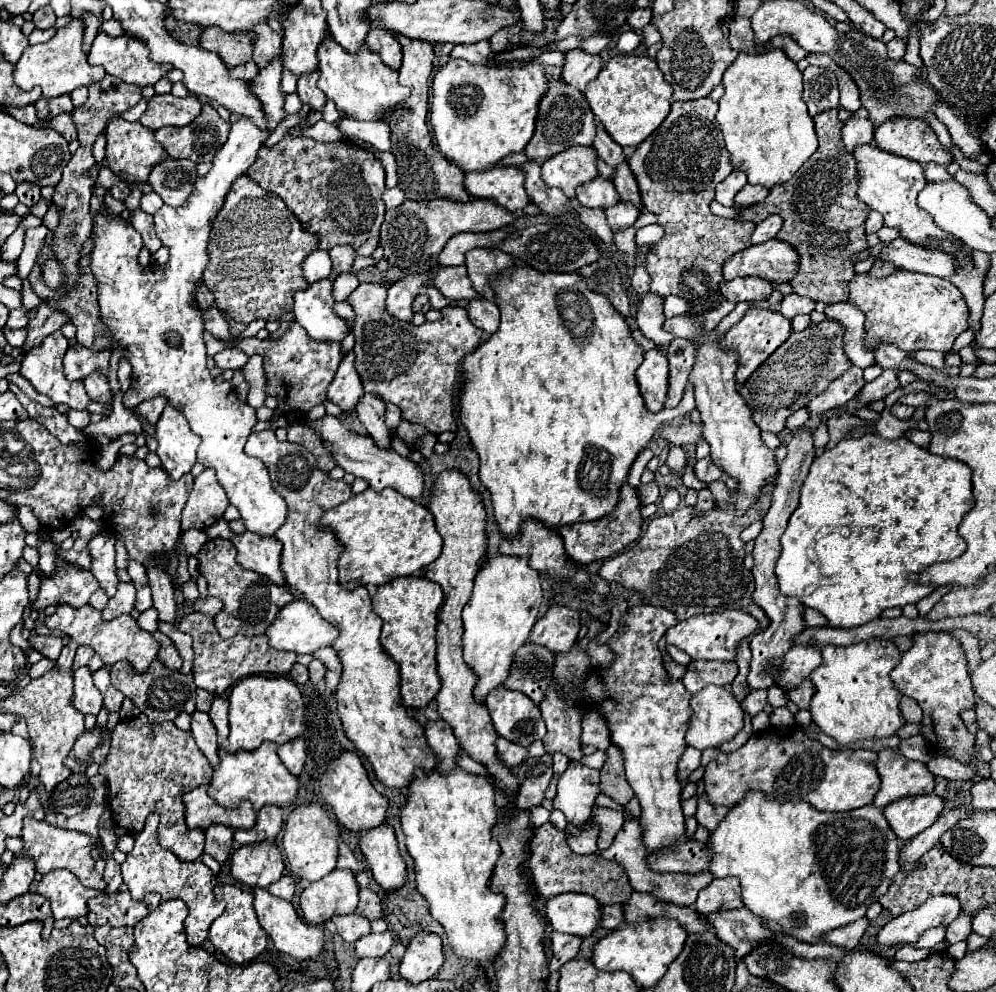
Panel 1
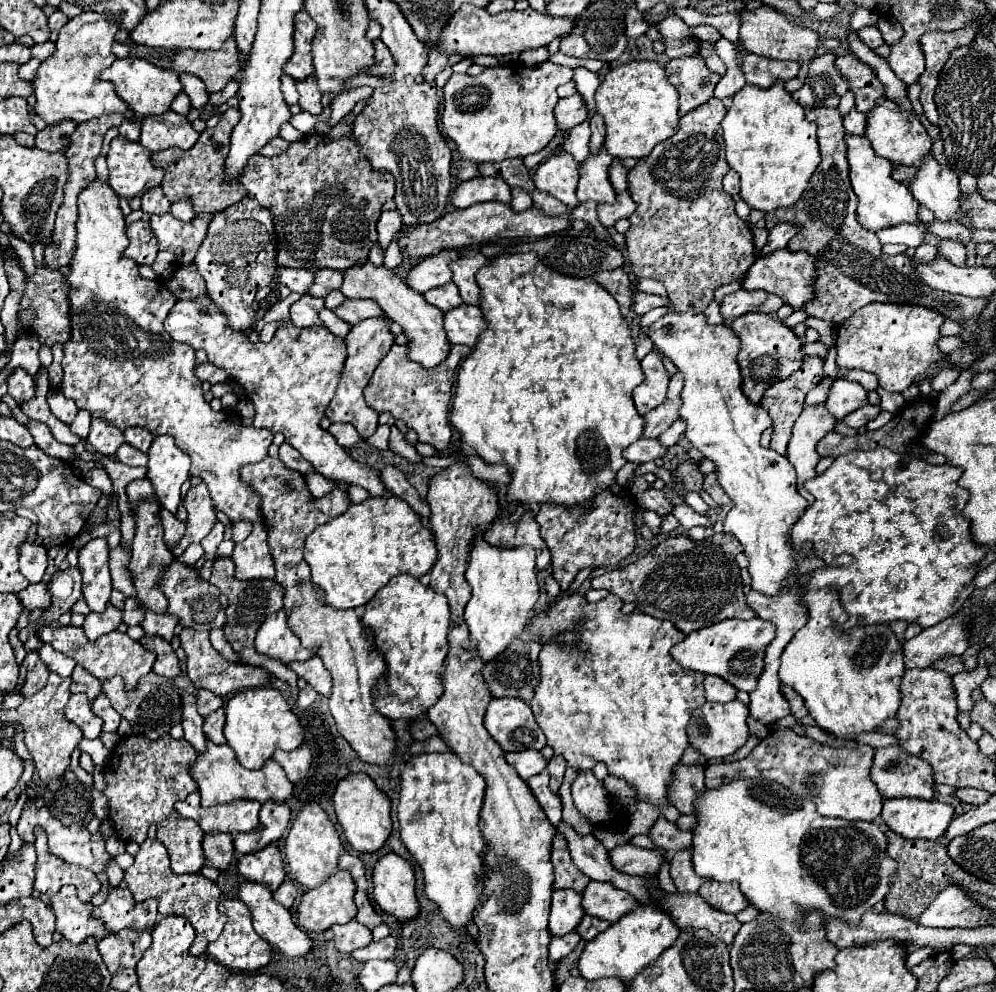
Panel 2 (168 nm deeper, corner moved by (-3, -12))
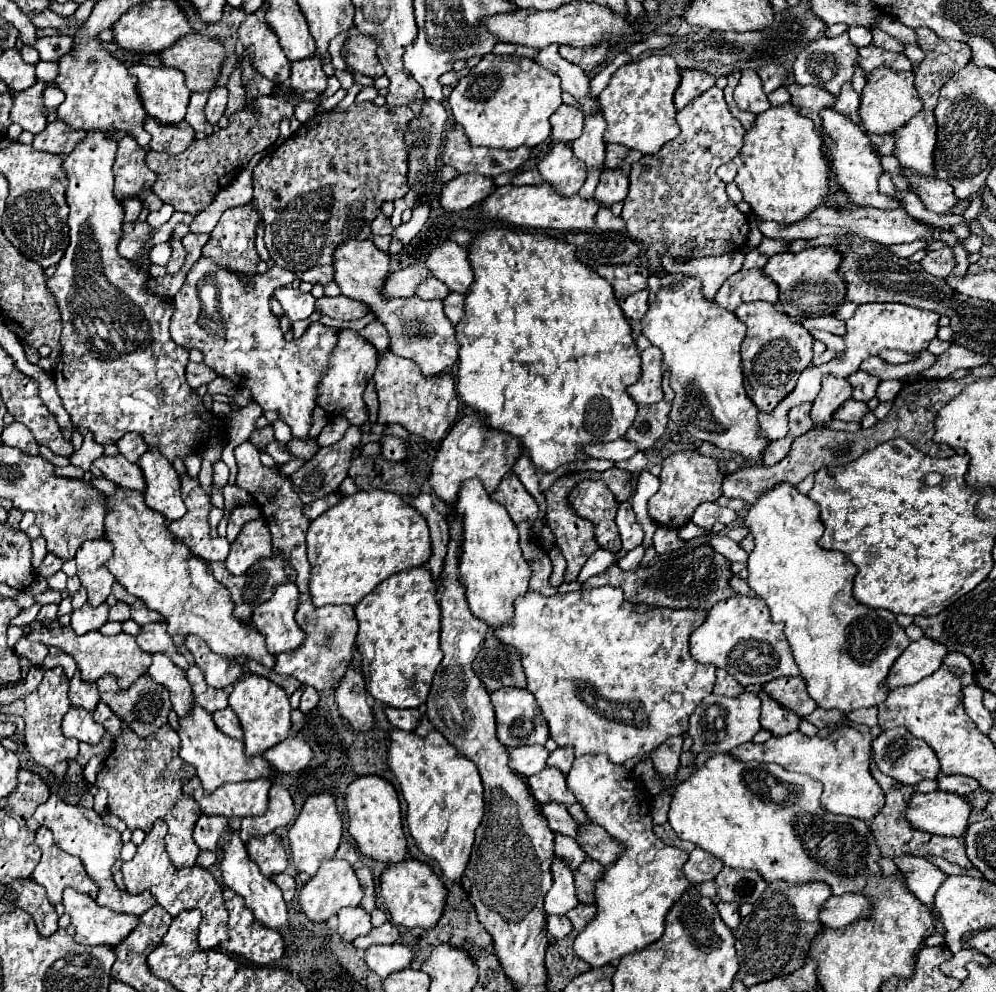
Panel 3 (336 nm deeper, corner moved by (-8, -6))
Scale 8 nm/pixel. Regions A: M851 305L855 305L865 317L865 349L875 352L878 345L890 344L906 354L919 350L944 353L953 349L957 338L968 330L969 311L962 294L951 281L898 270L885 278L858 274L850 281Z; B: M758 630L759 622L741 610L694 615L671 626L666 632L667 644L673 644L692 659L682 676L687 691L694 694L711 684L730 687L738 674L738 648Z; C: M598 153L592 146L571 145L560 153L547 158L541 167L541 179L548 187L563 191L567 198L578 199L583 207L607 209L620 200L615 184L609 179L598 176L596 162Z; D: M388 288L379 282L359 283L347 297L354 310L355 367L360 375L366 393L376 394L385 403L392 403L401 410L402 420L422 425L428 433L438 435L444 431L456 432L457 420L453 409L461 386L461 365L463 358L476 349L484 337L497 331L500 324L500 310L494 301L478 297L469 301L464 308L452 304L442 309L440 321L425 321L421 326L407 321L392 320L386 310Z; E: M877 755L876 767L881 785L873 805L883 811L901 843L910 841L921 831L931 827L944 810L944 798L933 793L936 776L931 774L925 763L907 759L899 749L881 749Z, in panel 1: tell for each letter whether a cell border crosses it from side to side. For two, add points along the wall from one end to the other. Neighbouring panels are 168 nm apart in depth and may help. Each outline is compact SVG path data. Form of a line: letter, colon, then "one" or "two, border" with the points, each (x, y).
A: one
B: two, border (692, 660), (694, 658), (718, 659), (735, 662)
C: two, border (598, 176), (581, 183), (575, 189), (576, 196)
D: two, border (464, 307), (468, 320), (478, 327), (485, 336)
E: two, border (932, 792), (900, 796), (895, 800), (891, 800), (881, 809)

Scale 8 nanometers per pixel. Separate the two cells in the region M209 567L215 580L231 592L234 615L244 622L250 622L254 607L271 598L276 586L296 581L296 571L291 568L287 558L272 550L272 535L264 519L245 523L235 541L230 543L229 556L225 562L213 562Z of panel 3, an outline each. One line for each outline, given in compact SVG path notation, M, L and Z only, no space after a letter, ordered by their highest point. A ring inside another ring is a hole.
M264 519L251 520L242 526L235 541L230 543L229 556L224 564L231 575L239 576L259 559L270 557L272 552L269 526Z
M272 552L270 557L266 559L259 559L253 563L243 575L233 576L223 561L213 562L209 564L213 577L218 583L222 583L229 592L231 592L231 599L234 602L234 615L244 622L250 622L254 607L258 603L262 603L266 599L271 598L273 590L276 586L283 583L294 583L296 581L296 571L291 568L287 558L279 552Z

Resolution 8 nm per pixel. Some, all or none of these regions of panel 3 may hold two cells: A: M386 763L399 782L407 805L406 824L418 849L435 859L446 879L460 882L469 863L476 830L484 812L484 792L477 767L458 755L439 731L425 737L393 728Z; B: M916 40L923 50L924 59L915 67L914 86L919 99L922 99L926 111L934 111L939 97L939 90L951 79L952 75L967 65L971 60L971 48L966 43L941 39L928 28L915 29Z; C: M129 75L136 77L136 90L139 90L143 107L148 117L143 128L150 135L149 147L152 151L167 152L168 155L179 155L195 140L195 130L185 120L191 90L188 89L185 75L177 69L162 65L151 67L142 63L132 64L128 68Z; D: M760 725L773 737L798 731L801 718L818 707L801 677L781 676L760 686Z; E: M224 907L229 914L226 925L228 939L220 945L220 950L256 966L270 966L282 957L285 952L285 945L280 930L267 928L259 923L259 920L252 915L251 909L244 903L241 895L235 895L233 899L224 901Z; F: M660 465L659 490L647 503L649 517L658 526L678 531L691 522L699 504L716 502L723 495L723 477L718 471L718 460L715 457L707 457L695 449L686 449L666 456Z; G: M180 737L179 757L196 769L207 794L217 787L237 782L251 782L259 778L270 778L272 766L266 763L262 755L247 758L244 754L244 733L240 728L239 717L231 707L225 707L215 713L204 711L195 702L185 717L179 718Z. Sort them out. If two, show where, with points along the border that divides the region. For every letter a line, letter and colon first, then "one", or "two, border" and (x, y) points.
A: one
B: one
C: two, border (148, 116), (157, 118), (164, 124), (176, 124), (184, 120)
D: two, border (760, 691), (764, 691), (783, 707), (793, 711), (799, 718)
E: one
F: one
G: two, border (212, 714), (212, 718), (220, 730), (241, 741)

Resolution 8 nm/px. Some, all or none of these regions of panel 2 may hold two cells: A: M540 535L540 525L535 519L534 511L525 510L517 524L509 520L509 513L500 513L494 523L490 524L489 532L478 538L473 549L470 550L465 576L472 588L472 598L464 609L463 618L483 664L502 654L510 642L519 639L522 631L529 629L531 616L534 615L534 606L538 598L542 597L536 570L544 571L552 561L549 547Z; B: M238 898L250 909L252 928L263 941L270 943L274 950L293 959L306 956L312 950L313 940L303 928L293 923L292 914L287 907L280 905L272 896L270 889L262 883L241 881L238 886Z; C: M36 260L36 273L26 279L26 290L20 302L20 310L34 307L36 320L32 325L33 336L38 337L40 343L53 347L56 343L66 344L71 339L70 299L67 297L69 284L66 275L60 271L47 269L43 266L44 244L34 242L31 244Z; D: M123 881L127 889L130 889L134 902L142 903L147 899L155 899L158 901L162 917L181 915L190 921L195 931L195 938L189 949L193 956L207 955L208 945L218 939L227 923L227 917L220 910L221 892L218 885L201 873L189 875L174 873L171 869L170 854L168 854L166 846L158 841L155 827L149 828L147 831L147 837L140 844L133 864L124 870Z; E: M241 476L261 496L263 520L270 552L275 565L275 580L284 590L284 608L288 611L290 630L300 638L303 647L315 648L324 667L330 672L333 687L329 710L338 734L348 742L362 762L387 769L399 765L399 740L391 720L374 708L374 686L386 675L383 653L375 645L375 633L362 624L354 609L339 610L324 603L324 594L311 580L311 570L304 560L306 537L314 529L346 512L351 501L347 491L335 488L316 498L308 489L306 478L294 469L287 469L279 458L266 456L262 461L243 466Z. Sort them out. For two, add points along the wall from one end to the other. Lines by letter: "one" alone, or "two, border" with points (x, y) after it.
A: two, border (482, 536), (489, 544), (498, 547), (528, 545), (535, 553), (535, 566), (537, 569)
B: one
C: one
D: one
E: one

